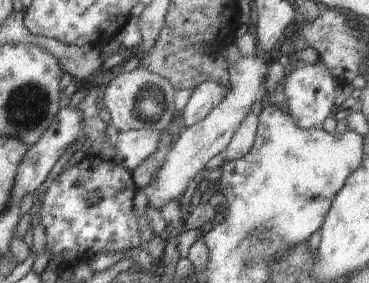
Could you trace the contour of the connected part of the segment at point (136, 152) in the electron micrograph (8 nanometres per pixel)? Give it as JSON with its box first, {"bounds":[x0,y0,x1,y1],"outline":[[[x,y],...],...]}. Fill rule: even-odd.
{"bounds":[114,129,165,171],"outline":[[[138,129],[119,132],[114,161],[133,171],[143,160],[154,154],[160,147],[161,136],[165,131],[158,129]]]}

